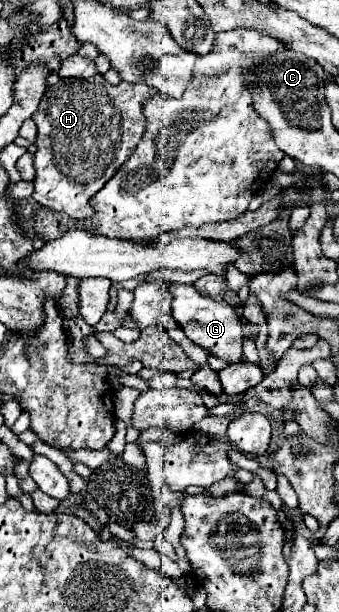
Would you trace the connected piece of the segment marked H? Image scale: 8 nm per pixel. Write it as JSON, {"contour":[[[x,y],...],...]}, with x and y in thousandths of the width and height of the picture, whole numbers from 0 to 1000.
{"contour":[[[304,123],[268,129],[174,129],[145,142],[97,188],[109,201],[115,240],[103,250],[103,315],[97,325],[215,358],[268,358],[263,325],[333,289],[381,260],[428,214],[422,165],[451,155],[451,142],[351,136],[322,139]]]}

